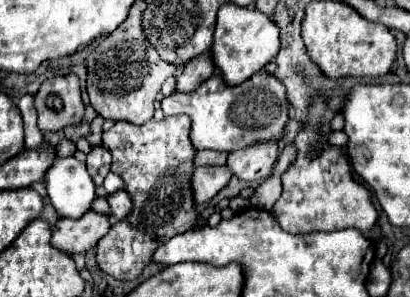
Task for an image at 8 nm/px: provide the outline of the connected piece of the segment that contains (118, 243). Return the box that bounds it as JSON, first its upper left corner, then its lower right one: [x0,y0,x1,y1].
[96,115,198,279]

